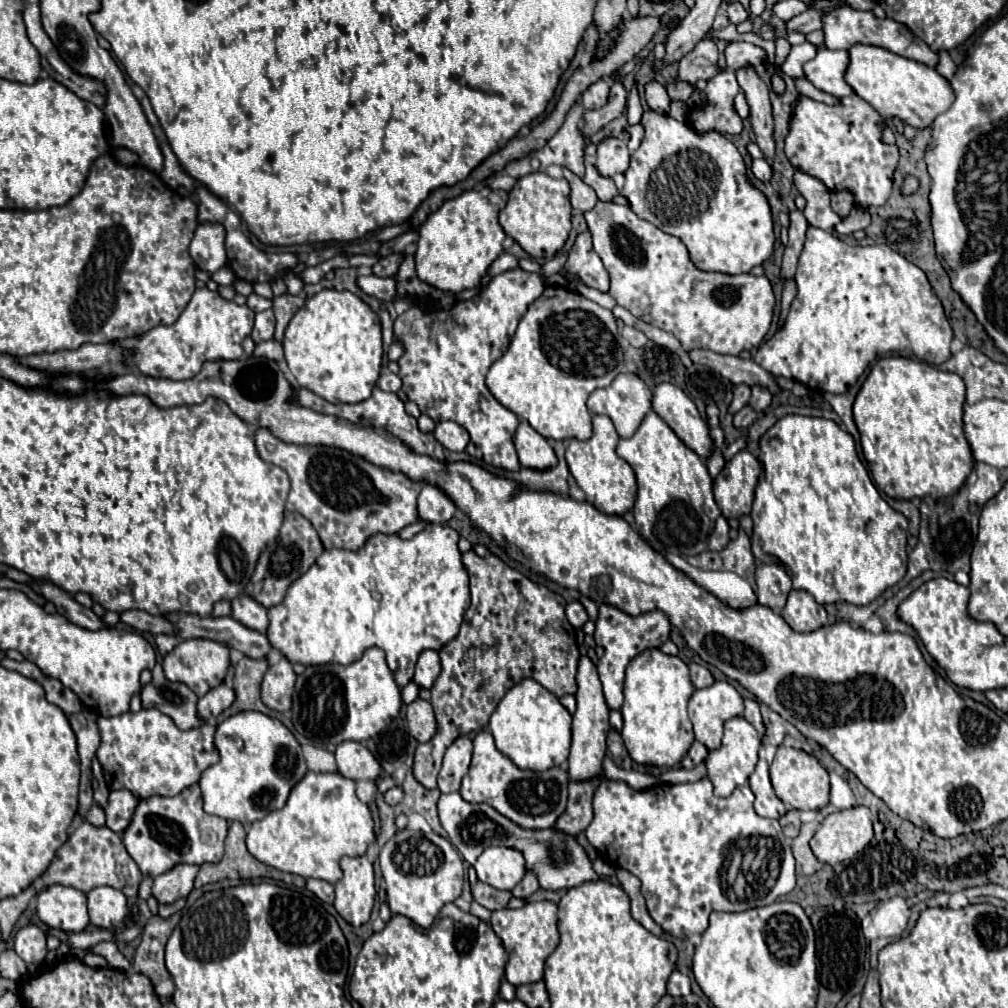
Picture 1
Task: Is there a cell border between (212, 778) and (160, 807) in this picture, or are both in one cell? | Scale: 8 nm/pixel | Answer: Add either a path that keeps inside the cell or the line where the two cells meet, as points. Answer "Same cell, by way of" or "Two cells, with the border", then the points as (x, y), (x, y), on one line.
Two cells, with the border (199, 783), (202, 791), (203, 809), (208, 814), (220, 816), (220, 818), (224, 818), (224, 820), (229, 821), (229, 823)

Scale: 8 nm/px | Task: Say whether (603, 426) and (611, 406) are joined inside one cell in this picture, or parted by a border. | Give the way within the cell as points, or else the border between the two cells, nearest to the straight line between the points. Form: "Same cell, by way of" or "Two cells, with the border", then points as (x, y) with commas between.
Two cells, with the border (591, 415), (609, 416), (612, 419), (612, 422), (614, 422), (614, 426), (616, 427), (616, 430), (618, 431), (619, 437), (621, 439)

